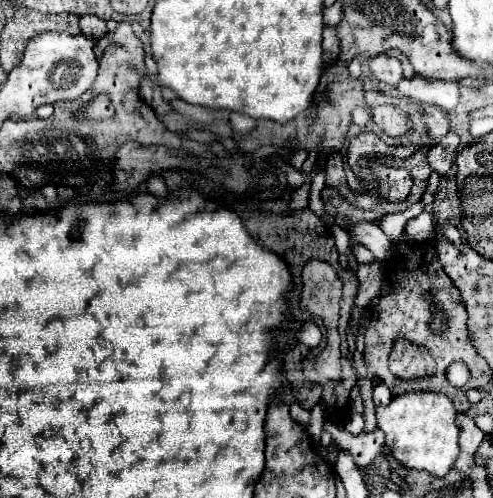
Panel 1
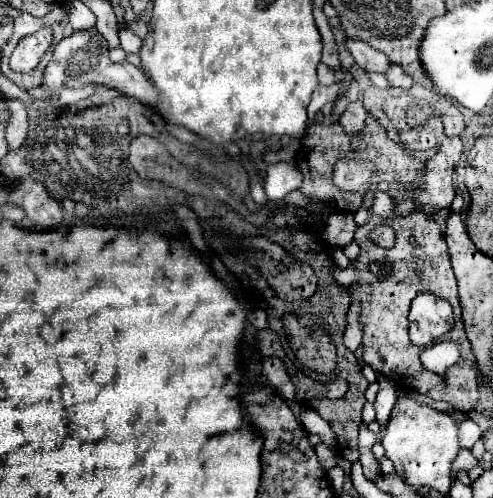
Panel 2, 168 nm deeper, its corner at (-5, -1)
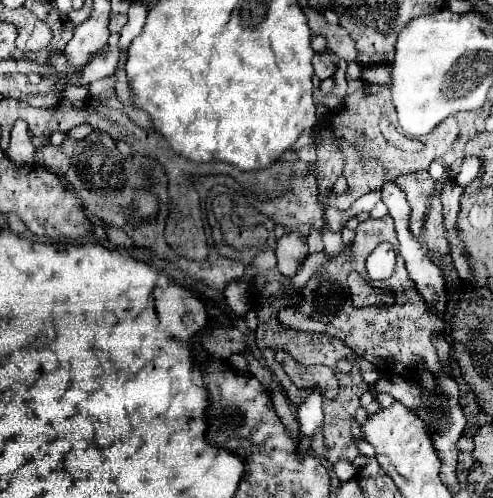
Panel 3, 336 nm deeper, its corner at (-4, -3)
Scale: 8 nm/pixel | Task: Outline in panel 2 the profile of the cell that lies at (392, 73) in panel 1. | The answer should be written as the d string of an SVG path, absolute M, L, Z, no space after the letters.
M346 38L346 48L352 54L354 62L364 70L364 72L388 72L390 62L388 58L384 58L384 54L380 54L378 50L374 50L372 46L368 46L366 42L360 40L350 40Z

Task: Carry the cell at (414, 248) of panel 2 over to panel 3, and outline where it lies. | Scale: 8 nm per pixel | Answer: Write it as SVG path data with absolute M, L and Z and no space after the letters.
M389 214L382 218L370 218L361 222L355 232L357 232L357 236L355 236L353 244L347 246L339 256L329 258L329 262L323 264L323 266L307 280L307 284L305 284L303 290L301 290L301 304L299 304L299 306L291 306L291 308L283 308L283 310L291 310L293 316L283 316L283 322L281 322L281 324L287 326L287 328L307 330L307 332L319 332L319 334L325 334L325 336L329 336L329 338L341 340L341 342L343 342L345 346L349 346L357 356L369 360L369 362L375 364L381 372L387 372L387 374L409 374L409 372L415 368L415 364L417 364L418 350L424 350L422 335L429 334L429 336L431 336L433 330L443 330L445 324L443 324L441 316L435 316L435 312L429 310L429 306L425 304L425 300L423 300L421 294L417 292L415 284L411 284L411 278L407 276L405 262L403 262L403 258L399 256L394 247L395 272L393 272L393 276L391 276L391 278L385 278L385 280L371 280L371 286L393 290L395 296L397 296L397 302L395 302L391 308L379 308L379 306L355 308L355 306L351 304L349 290L347 290L345 284L343 284L343 282L347 282L347 274L349 274L351 270L363 270L363 274L367 274L367 270L365 270L365 260L367 260L367 256L377 248L377 244L398 240L394 221Z

